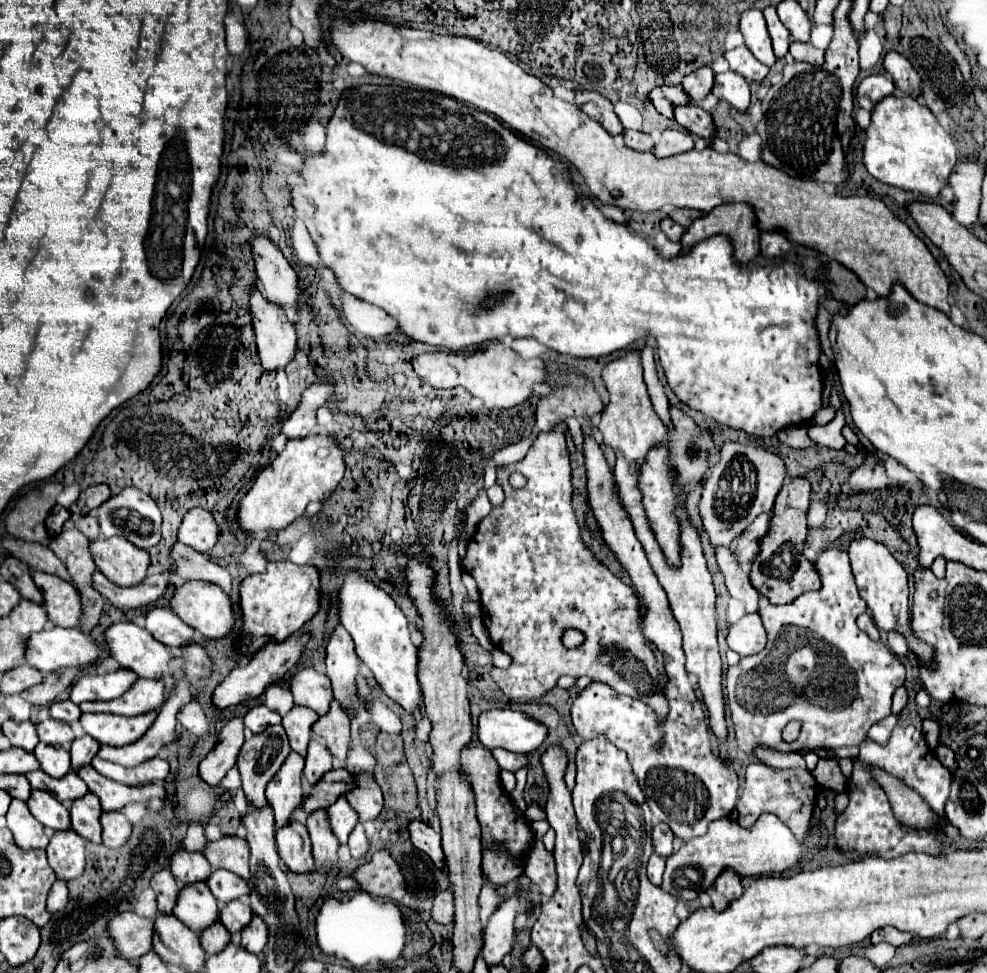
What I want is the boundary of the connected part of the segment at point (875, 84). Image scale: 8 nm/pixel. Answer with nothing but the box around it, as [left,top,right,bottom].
[857,74,957,198]

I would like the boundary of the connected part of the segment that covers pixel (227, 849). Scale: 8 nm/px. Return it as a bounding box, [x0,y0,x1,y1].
[203,836,249,880]

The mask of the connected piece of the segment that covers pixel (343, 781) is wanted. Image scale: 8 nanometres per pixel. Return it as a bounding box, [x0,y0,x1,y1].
[301,770,355,812]

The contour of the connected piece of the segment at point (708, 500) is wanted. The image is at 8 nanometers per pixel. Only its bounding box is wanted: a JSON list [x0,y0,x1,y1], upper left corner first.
[701,444,785,548]

